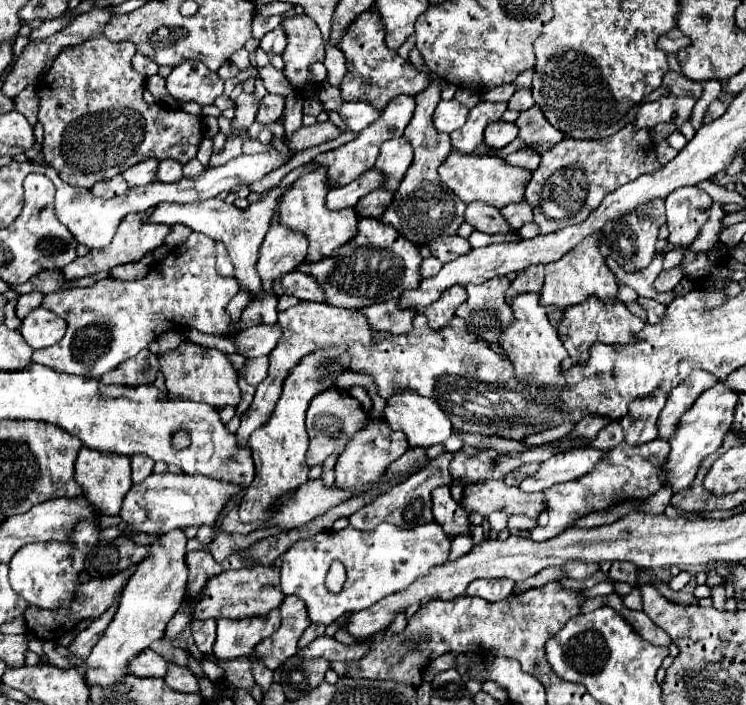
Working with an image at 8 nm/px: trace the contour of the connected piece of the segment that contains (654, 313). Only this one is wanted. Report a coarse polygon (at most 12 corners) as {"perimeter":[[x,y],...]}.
{"perimeter":[[639,297],[637,303],[647,311],[647,323],[663,319],[665,305],[655,299]]}

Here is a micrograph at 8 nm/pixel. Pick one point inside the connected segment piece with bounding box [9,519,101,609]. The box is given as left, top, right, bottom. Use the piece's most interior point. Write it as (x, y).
(46, 575)

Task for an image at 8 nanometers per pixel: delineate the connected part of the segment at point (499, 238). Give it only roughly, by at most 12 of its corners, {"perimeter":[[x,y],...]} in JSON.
{"perimeter":[[475,231],[469,237],[473,247],[487,247],[503,241],[517,241],[509,235],[487,235]]}

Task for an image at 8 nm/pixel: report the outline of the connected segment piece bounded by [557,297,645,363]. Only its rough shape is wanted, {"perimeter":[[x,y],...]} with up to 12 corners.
{"perimeter":[[621,301],[569,307],[559,337],[573,361],[589,349],[635,343],[645,321]]}

